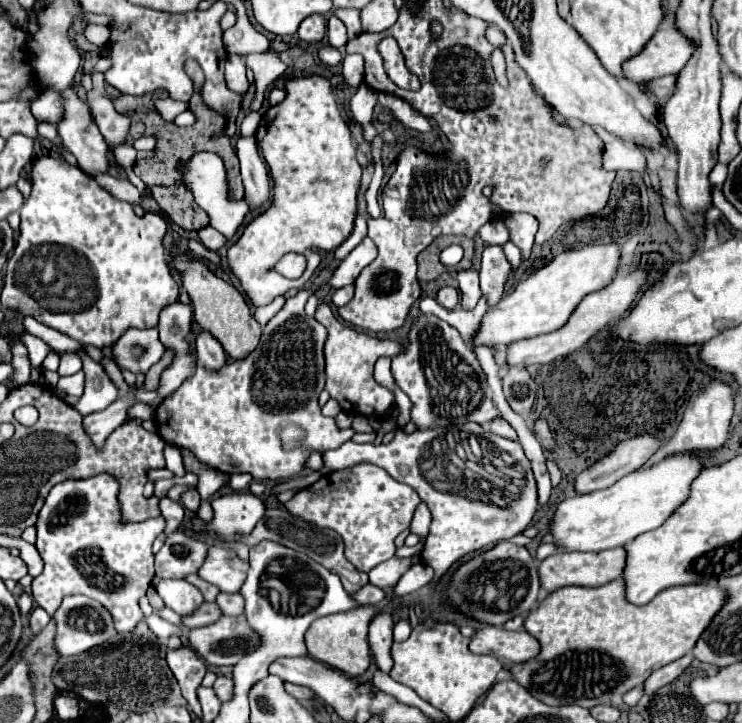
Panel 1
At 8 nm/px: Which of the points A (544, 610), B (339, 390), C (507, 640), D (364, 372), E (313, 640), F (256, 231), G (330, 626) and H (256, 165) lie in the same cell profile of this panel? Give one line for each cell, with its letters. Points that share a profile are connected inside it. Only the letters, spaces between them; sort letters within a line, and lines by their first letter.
A
B D
C
E G
F
H

